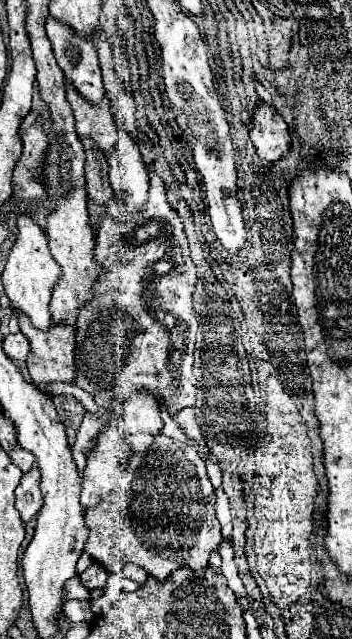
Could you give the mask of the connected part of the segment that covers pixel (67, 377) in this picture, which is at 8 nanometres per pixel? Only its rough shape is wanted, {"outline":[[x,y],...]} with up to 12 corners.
{"outline":[[20,313],[20,331],[30,341],[26,359],[32,383],[76,379],[76,341],[68,325],[38,331]]}

